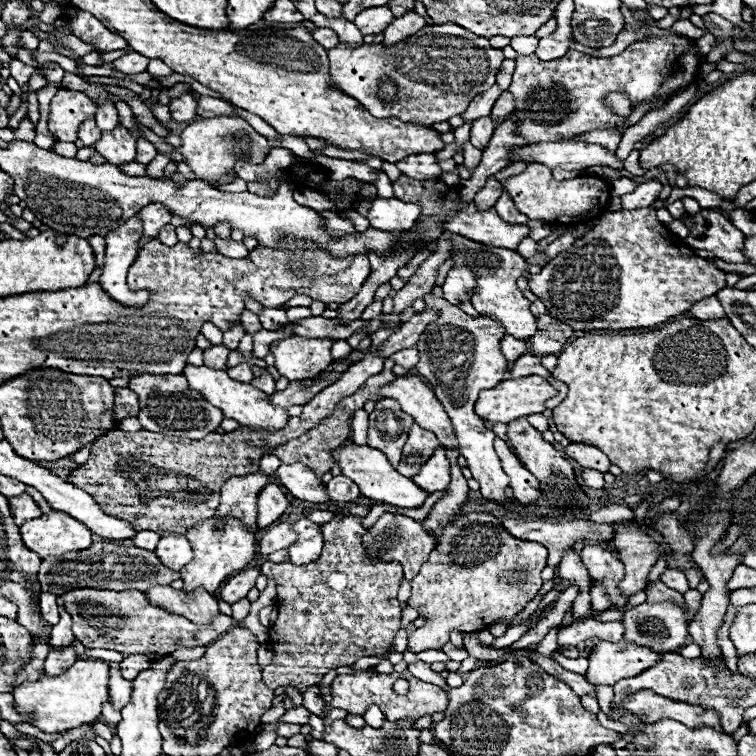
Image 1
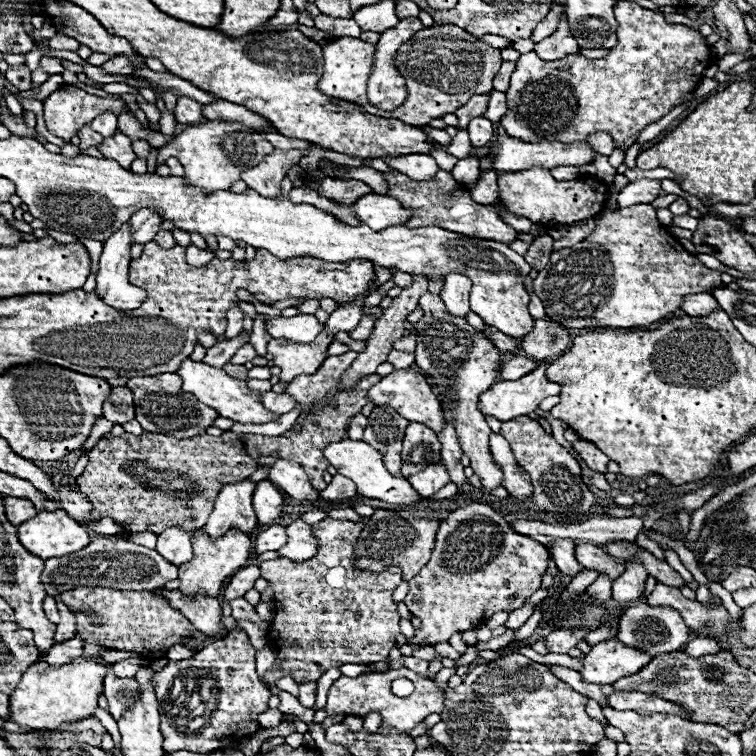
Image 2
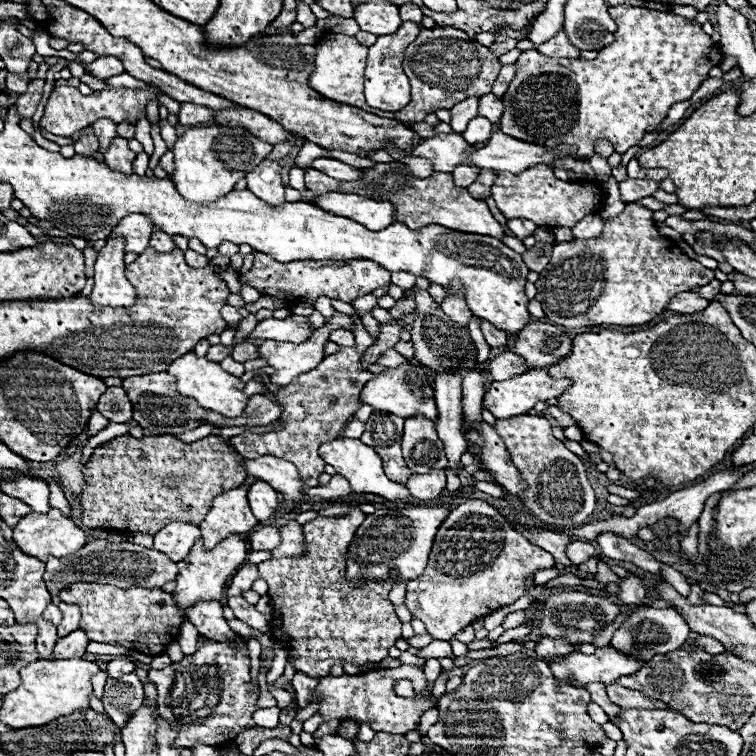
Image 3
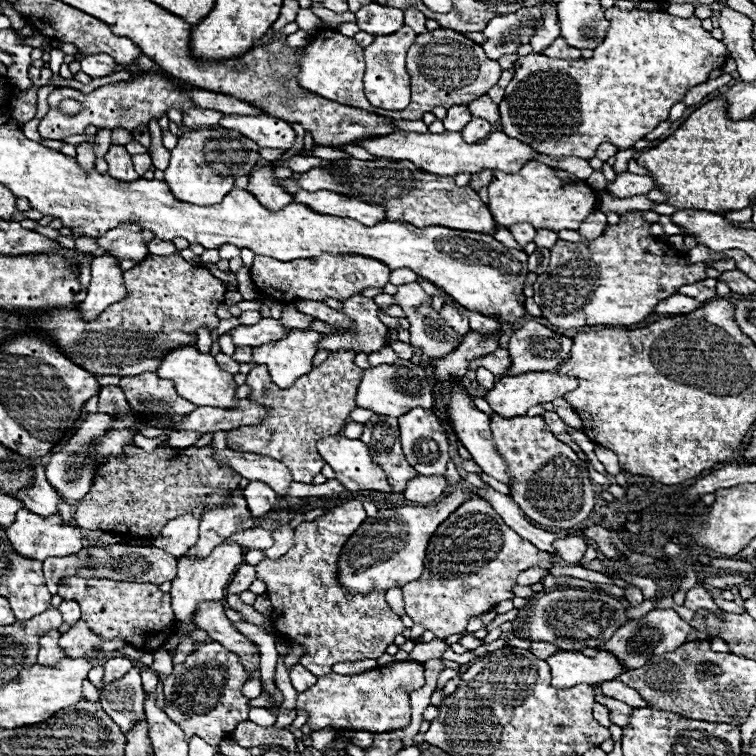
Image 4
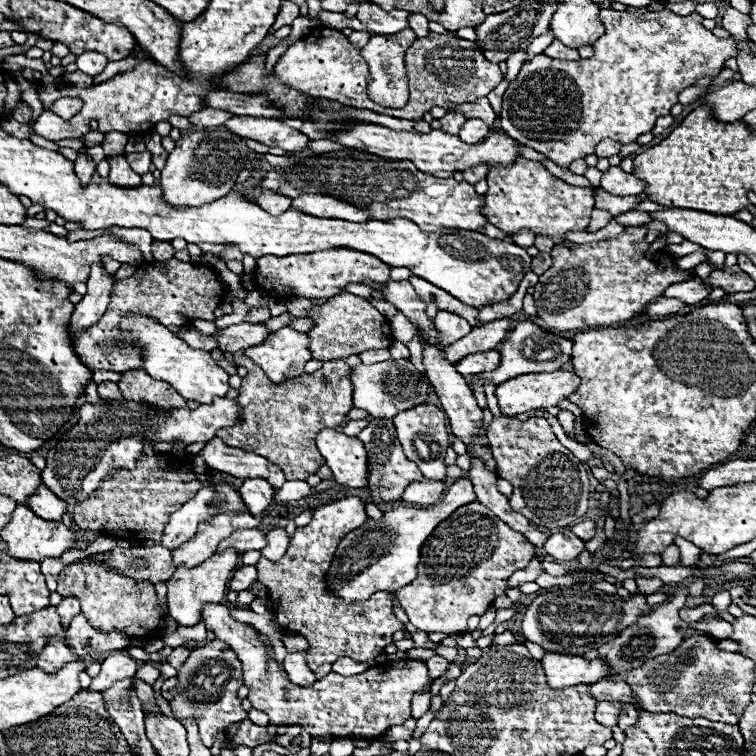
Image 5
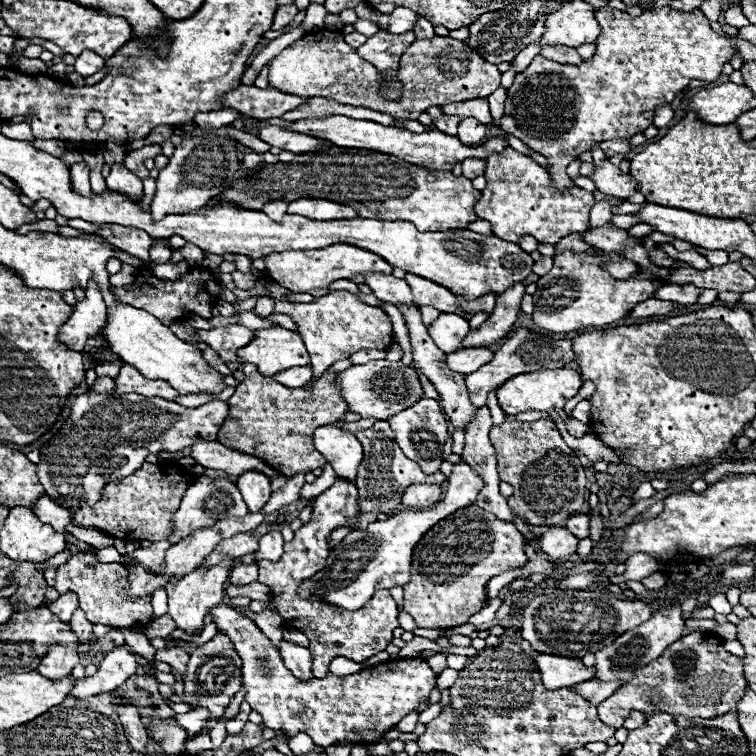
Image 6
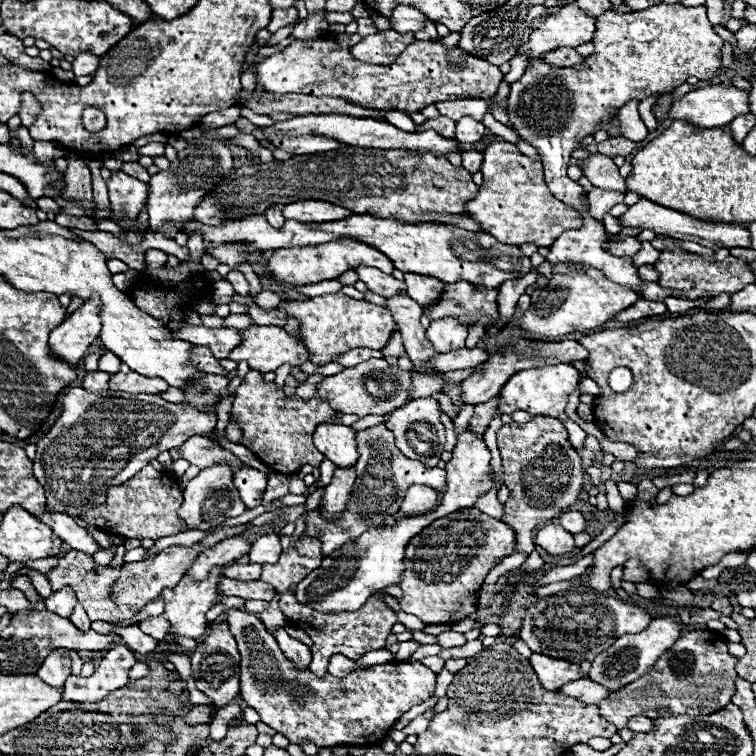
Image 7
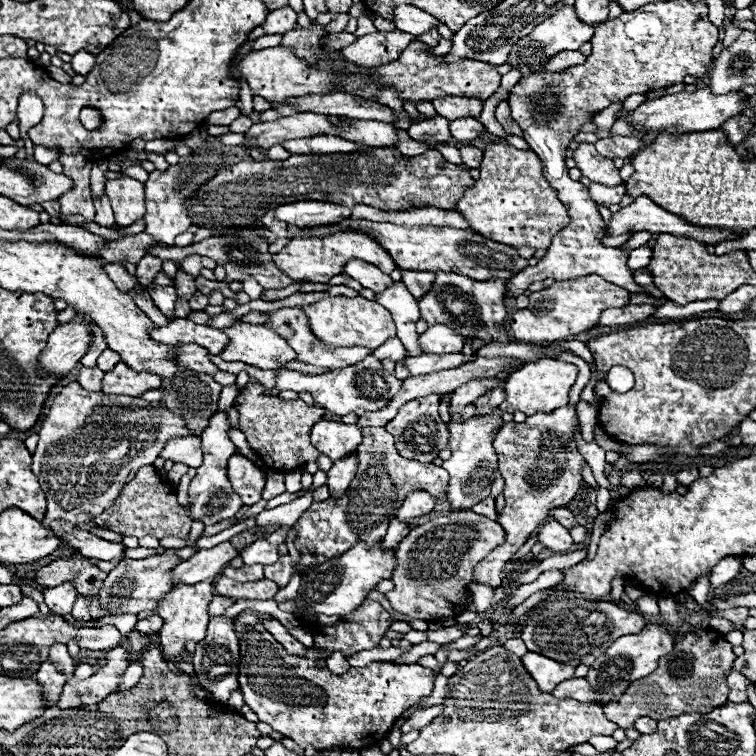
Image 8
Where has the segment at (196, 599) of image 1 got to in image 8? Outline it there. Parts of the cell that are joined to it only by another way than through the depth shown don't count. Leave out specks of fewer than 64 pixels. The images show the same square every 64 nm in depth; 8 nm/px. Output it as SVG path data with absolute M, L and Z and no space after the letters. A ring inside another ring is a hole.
M238 614L234 618L236 634L240 640L240 666L238 682L246 704L258 714L258 718L272 726L272 730L288 736L300 748L308 744L316 750L342 746L342 748L372 748L378 746L382 738L388 736L394 722L420 698L430 696L434 686L432 670L420 664L392 664L392 662L372 662L364 668L350 668L348 672L336 676L326 666L316 666L322 660L322 648L306 648L304 656L292 656L284 652L284 646L274 640L270 632L258 622L254 614Z

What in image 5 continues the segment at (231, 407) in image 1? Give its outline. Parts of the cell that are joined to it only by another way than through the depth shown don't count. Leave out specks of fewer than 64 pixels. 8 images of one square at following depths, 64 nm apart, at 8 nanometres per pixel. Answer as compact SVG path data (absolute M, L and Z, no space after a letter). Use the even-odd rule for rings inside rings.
M126 314L122 316L118 328L122 334L132 336L132 342L128 342L128 346L140 352L142 368L148 372L148 376L172 384L172 388L176 388L186 400L192 398L198 400L200 404L212 404L214 398L224 398L226 392L230 390L228 386L230 376L220 366L216 366L216 362L210 358L210 352L190 348L184 340L180 340L160 322L140 314Z

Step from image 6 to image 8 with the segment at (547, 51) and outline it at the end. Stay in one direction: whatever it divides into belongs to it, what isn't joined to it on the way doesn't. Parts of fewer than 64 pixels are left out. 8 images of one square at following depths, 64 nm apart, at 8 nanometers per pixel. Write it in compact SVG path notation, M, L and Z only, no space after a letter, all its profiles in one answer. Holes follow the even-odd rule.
M560 52L558 56L552 56L548 62L546 62L546 70L548 72L562 72L566 68L572 68L572 66L578 66L586 60L584 54L580 52Z

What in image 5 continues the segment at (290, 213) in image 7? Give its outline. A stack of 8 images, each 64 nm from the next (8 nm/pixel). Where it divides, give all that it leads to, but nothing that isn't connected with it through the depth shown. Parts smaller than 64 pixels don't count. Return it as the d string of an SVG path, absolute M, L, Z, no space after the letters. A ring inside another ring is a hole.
M302 194L300 198L292 200L292 208L316 218L340 218L340 220L352 220L352 222L370 220L370 216L364 210L326 194Z

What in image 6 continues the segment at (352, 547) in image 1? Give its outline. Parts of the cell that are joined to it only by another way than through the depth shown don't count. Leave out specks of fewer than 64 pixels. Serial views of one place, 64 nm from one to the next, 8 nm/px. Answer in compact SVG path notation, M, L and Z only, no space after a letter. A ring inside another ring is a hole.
M336 478L336 482L326 492L316 496L312 520L294 532L294 540L284 546L282 558L278 562L270 562L270 560L258 562L258 568L260 568L258 582L270 586L274 594L272 600L280 616L284 616L286 626L296 628L310 638L308 648L312 652L312 674L316 678L324 678L328 674L328 664L336 656L346 656L354 662L364 662L366 658L382 652L392 640L392 630L400 626L396 618L398 606L392 600L390 590L376 592L372 600L356 612L348 612L344 608L336 608L320 600L302 600L296 594L298 586L304 580L312 578L318 570L324 568L328 552L330 552L328 548L330 532L344 524L352 524L352 520L356 520L356 514L358 514L358 498L356 498L354 482Z

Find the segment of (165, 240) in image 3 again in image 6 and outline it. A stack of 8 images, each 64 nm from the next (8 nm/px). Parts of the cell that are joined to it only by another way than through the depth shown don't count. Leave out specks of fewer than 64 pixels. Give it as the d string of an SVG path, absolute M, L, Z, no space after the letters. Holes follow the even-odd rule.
M154 244L154 246L150 248L150 262L152 262L152 264L170 262L170 256L172 256L170 248L166 248L166 246L162 246L162 244Z

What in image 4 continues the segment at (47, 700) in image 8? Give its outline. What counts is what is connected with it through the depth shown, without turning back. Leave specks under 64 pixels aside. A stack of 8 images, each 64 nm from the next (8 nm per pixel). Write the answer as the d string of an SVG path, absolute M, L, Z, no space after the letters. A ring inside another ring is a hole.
M46 632L40 638L40 652L38 652L38 664L44 666L52 666L56 662L60 662L66 654L62 652L62 648L58 646L60 640L60 632Z

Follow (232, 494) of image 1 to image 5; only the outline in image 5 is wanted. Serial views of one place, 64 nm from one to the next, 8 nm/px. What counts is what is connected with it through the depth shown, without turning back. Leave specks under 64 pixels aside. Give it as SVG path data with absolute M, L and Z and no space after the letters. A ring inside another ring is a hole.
M250 512L218 514L210 522L202 522L198 526L198 532L194 534L194 538L190 538L180 548L172 550L172 564L176 564L176 568L180 564L186 568L202 564L204 560L208 560L214 554L216 546L220 544L220 540L224 540L224 536L230 536L232 532L236 532L240 528L256 528L258 524L260 524L260 518L252 516Z

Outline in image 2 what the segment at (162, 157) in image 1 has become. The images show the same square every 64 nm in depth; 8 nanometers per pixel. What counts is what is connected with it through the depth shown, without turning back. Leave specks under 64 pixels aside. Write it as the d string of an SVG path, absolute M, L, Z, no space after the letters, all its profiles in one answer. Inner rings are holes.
M208 120L202 124L188 126L170 144L160 148L156 164L164 164L166 158L176 156L184 166L182 178L188 182L188 186L212 194L218 190L230 190L230 186L240 180L242 172L260 164L260 160L264 160L268 152L274 152L274 146L262 134L252 132L250 128L238 122Z

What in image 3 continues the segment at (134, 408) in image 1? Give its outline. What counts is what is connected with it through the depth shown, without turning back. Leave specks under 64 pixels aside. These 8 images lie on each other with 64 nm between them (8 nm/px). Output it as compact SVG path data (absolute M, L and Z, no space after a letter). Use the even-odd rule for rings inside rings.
M120 386L106 388L106 392L100 396L96 408L110 422L128 422L128 420L132 420L132 404L130 404L126 392Z

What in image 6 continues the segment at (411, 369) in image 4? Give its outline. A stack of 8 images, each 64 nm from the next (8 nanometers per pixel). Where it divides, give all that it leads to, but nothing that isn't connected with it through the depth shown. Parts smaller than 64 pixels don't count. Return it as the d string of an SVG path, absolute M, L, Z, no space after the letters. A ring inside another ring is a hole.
M370 360L368 364L350 366L338 372L334 384L340 388L340 394L348 404L348 412L356 412L362 418L376 418L376 420L388 420L390 416L412 406L424 396L416 370L412 366L404 366L402 362L388 362L388 360Z

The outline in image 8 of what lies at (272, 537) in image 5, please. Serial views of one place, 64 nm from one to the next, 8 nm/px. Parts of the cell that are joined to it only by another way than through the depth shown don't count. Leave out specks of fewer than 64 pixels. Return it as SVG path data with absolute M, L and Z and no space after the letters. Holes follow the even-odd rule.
M256 540L250 546L240 550L240 558L244 560L244 564L274 564L278 560L278 550L274 546L270 546L266 540Z

